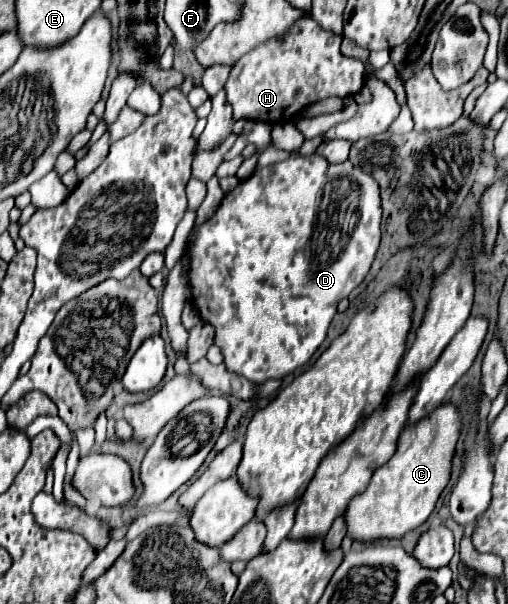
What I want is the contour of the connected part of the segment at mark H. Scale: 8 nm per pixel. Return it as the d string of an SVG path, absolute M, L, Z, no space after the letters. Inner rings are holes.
M303 16L279 40L269 40L253 48L249 54L241 56L233 64L233 70L225 84L227 102L233 108L233 118L235 120L245 118L245 120L257 120L257 122L269 122L269 124L279 120L289 122L295 114L301 114L313 102L325 100L329 96L347 98L357 94L365 86L365 64L357 58L343 56L339 50L341 40L343 38L339 34L331 34L323 30L311 16Z

